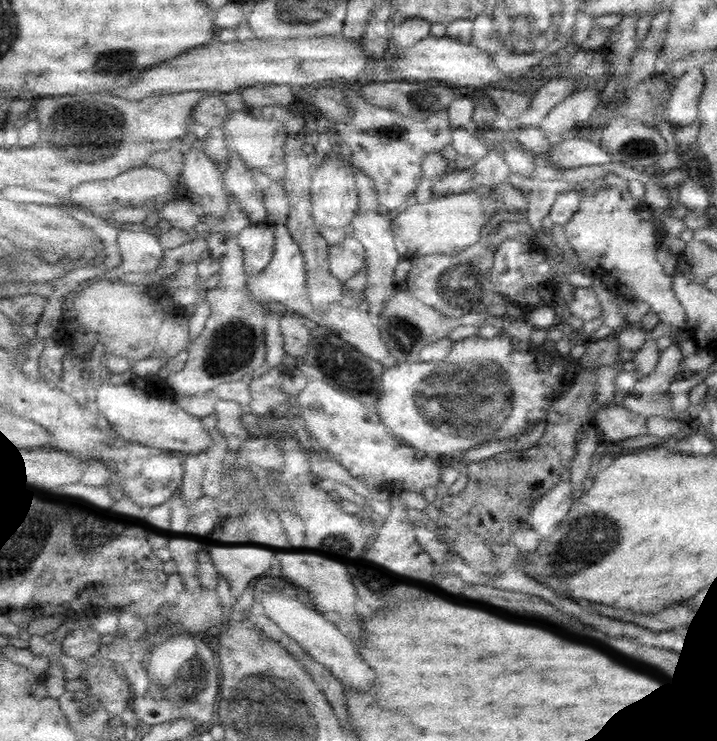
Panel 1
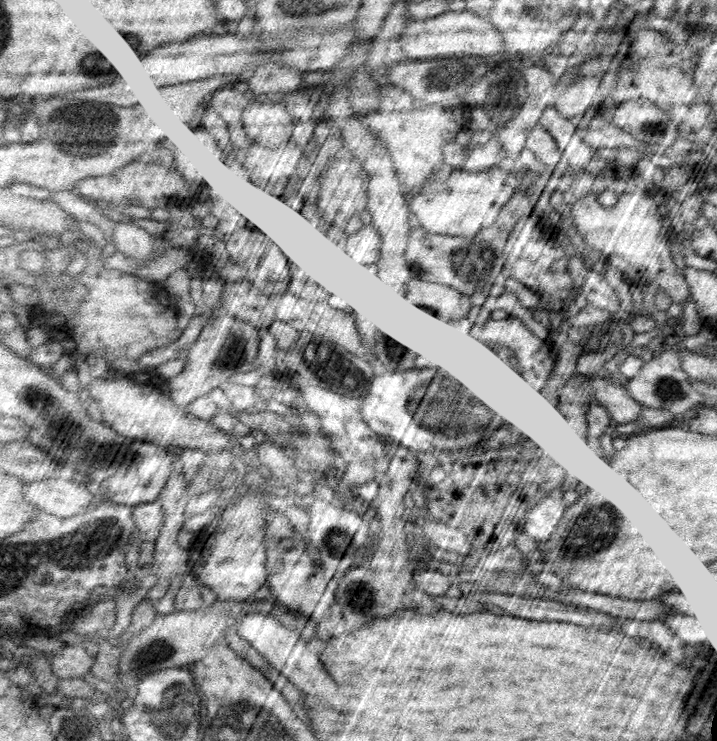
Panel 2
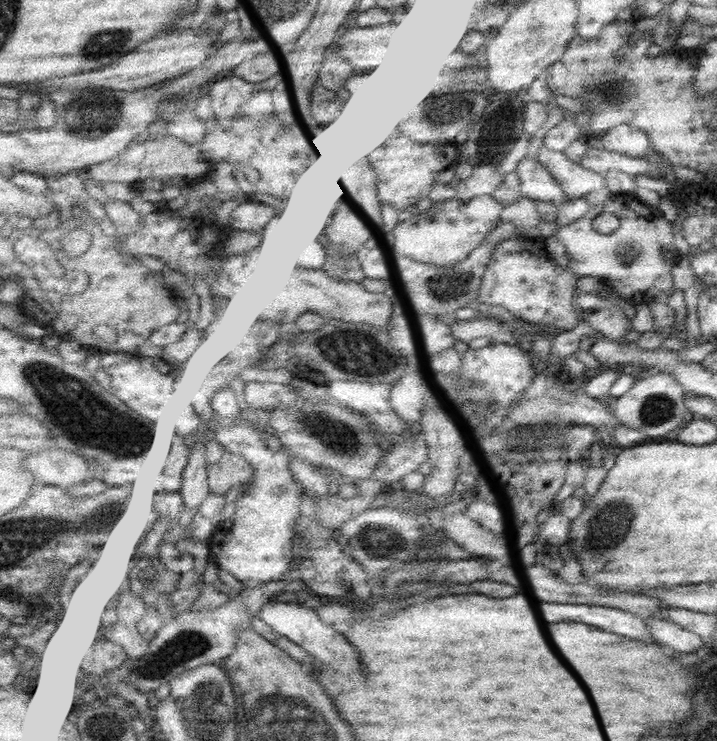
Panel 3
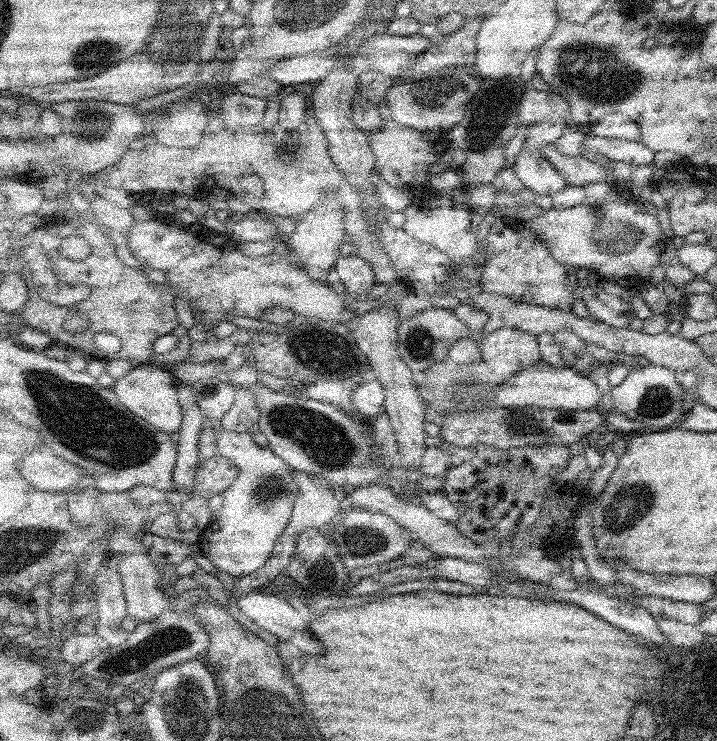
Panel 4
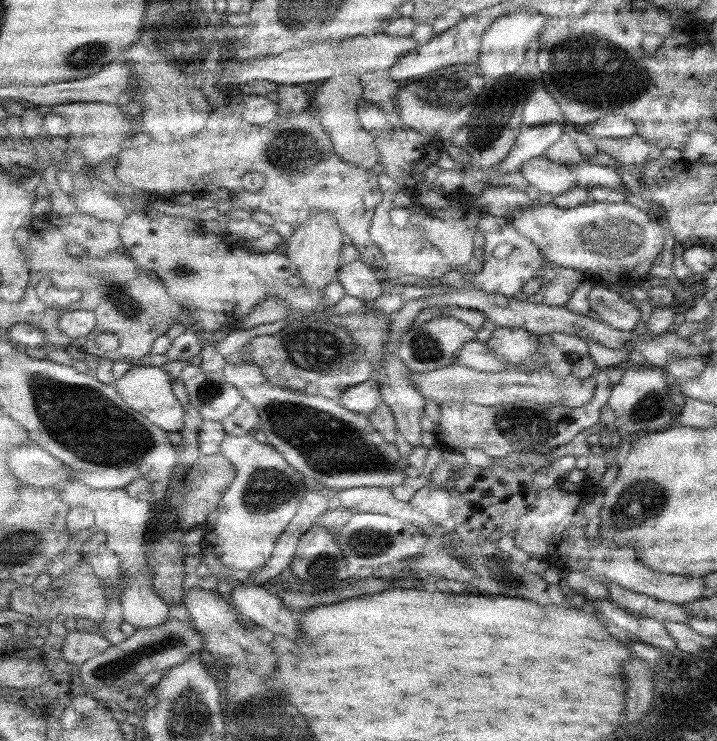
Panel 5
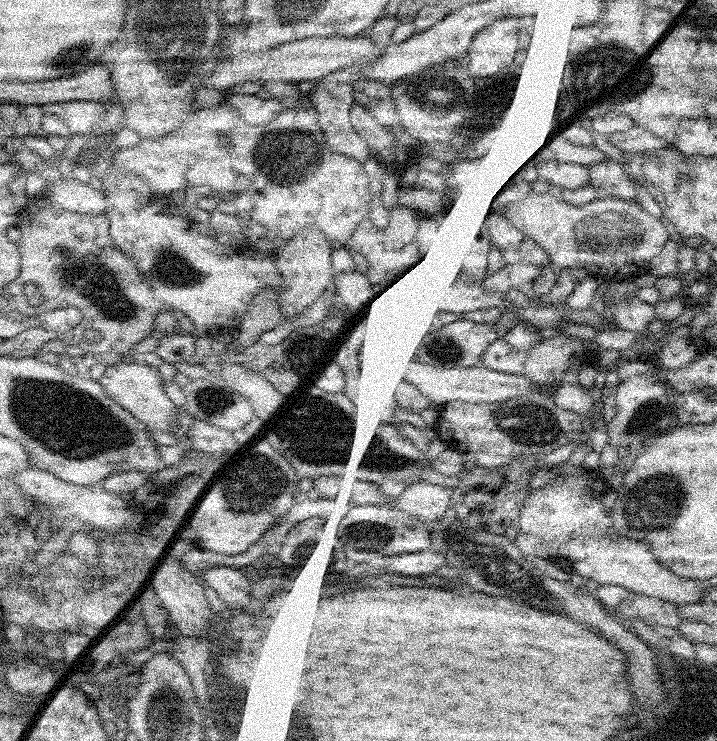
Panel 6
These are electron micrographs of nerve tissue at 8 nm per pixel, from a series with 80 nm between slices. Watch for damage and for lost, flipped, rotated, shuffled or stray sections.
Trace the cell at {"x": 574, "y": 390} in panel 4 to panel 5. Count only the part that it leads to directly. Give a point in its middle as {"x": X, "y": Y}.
{"x": 451, "y": 384}

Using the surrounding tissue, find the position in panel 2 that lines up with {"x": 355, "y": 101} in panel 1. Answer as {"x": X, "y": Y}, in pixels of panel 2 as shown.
{"x": 371, "y": 83}

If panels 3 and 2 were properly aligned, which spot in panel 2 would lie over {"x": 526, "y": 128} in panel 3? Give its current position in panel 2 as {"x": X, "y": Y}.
{"x": 536, "y": 94}

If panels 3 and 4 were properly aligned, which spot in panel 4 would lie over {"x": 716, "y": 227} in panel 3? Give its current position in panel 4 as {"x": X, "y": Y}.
{"x": 703, "y": 215}

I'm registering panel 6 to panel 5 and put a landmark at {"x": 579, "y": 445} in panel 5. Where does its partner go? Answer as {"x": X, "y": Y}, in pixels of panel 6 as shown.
{"x": 585, "y": 445}

